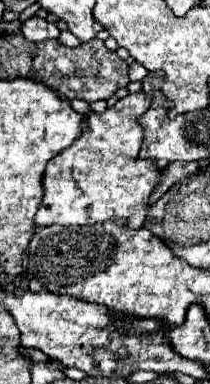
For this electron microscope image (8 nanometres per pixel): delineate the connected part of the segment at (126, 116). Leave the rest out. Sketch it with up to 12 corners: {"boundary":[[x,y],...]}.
{"boundary":[[150,94],[88,112],[44,170],[34,224],[142,228]]}

